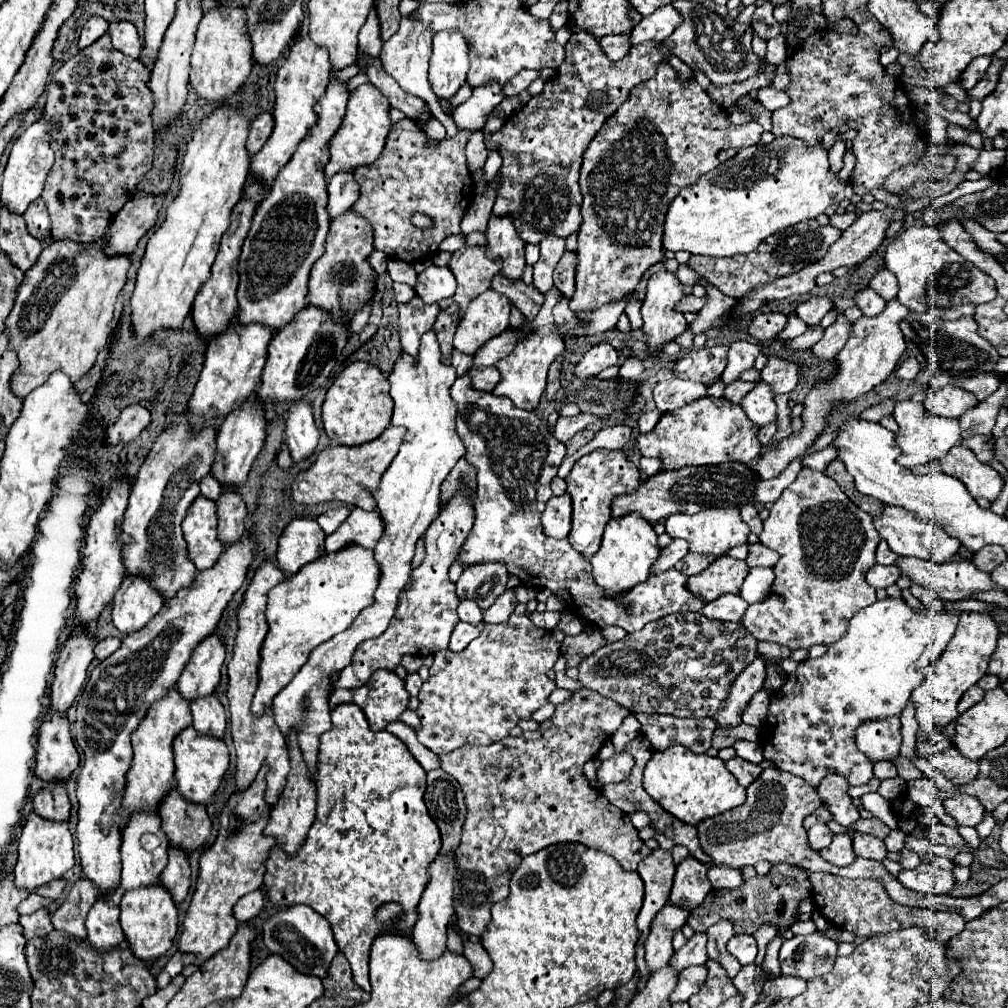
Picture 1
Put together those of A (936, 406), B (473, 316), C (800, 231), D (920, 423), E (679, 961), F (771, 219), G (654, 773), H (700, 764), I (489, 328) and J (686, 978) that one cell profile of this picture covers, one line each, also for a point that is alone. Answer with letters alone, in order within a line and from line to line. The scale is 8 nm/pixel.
A
B I
C
D
E
F
G H
J

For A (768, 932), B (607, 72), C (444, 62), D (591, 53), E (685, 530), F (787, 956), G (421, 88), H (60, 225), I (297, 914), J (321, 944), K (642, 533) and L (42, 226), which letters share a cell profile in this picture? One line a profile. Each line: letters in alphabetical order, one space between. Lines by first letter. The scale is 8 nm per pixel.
A
B D
C
E
F
G
H
I J
K
L

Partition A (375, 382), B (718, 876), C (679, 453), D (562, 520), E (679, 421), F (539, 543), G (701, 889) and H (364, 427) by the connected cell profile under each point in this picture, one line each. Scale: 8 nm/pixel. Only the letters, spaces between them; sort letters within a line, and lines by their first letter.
A H
B
C E
D
F
G

